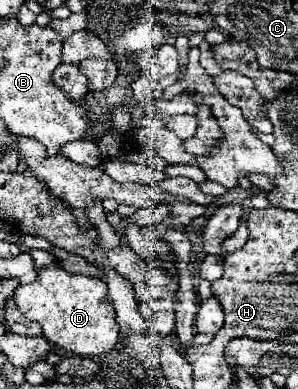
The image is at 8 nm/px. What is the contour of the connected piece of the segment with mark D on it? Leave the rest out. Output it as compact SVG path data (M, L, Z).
M58 264L40 270L34 284L16 288L18 310L42 326L48 342L80 356L108 354L118 344L118 324L112 302L108 302L108 288L102 280L90 276L74 276Z

